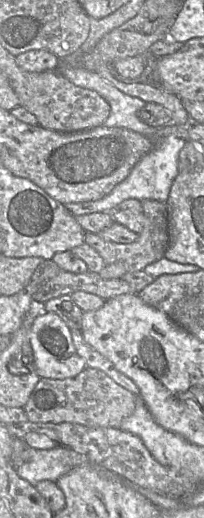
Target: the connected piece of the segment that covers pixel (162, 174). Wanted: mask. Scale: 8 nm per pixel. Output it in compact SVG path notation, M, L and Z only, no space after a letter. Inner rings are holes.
M174 135L167 137L160 145L144 155L132 168L126 179L116 185L113 190L99 200L67 203L64 206L75 217L96 212L105 212L127 199L156 200L166 203L173 181L177 177L179 153L186 141Z

